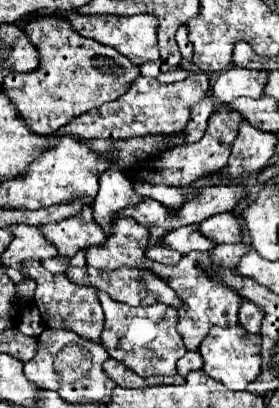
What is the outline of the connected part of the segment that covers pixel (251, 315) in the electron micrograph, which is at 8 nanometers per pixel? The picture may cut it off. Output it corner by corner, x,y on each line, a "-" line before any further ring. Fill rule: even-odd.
243,300
239,308
239,326
249,332
259,332
261,328
261,310
257,310
257,306
253,306
249,300

